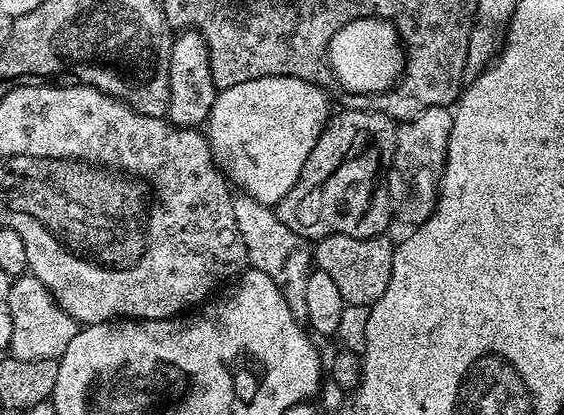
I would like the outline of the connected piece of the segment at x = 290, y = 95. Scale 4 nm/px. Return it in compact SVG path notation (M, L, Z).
M264 76L260 80L244 80L244 84L232 84L232 88L218 91L212 112L206 117L204 133L210 141L215 162L228 175L229 181L252 200L274 208L302 175L316 140L332 117L330 106L332 99L327 91L299 78Z

